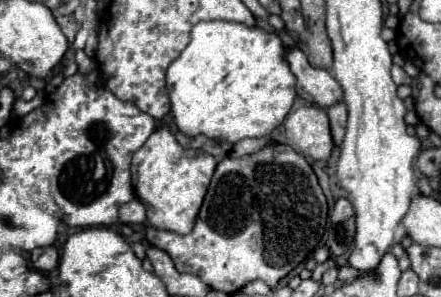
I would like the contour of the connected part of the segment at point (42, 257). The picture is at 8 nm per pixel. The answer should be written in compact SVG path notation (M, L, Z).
M39 247L29 253L29 263L33 265L33 269L41 273L51 271L57 265L57 261L59 261L59 253L55 247Z

